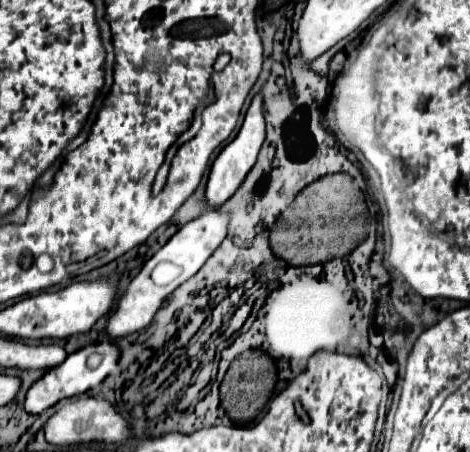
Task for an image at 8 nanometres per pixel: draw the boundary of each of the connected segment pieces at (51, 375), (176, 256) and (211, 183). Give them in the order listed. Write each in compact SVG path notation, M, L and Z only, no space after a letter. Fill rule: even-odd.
M100 342L100 344L90 344L84 346L80 350L76 350L74 354L70 354L62 364L50 368L26 394L26 402L24 402L24 410L30 414L40 414L46 408L54 406L58 400L62 398L72 398L78 394L84 394L86 390L92 390L94 386L98 386L110 372L112 368L118 364L120 358L120 348L118 344L112 342Z
M210 210L204 212L202 216L190 220L188 224L184 224L168 242L166 246L162 246L138 272L138 276L130 282L126 294L120 298L116 312L110 316L106 332L114 338L138 332L142 328L146 328L156 310L160 308L162 300L166 300L166 296L170 296L182 282L186 282L188 278L192 278L202 264L212 256L212 252L222 244L222 240L228 234L228 222L230 216L226 212L220 210Z
M260 92L252 98L252 104L244 116L244 122L242 122L236 138L230 144L226 144L222 148L222 152L216 156L212 170L210 170L210 176L208 176L208 186L206 186L206 202L210 208L218 208L222 202L226 202L236 192L236 188L240 186L240 180L244 180L248 170L254 166L256 156L258 156L262 142L264 142L264 136L266 136L266 122L264 122L262 104L264 104L264 98Z

